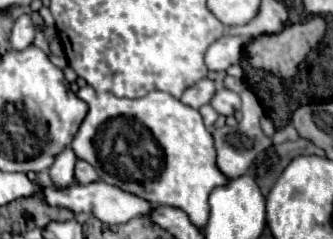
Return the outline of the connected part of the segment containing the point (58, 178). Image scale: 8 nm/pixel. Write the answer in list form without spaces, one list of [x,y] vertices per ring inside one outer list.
[[[70,148],[62,150],[62,154],[58,154],[58,158],[54,160],[54,164],[50,166],[50,178],[56,186],[64,188],[68,184],[74,182],[74,164],[76,164],[76,156]]]

